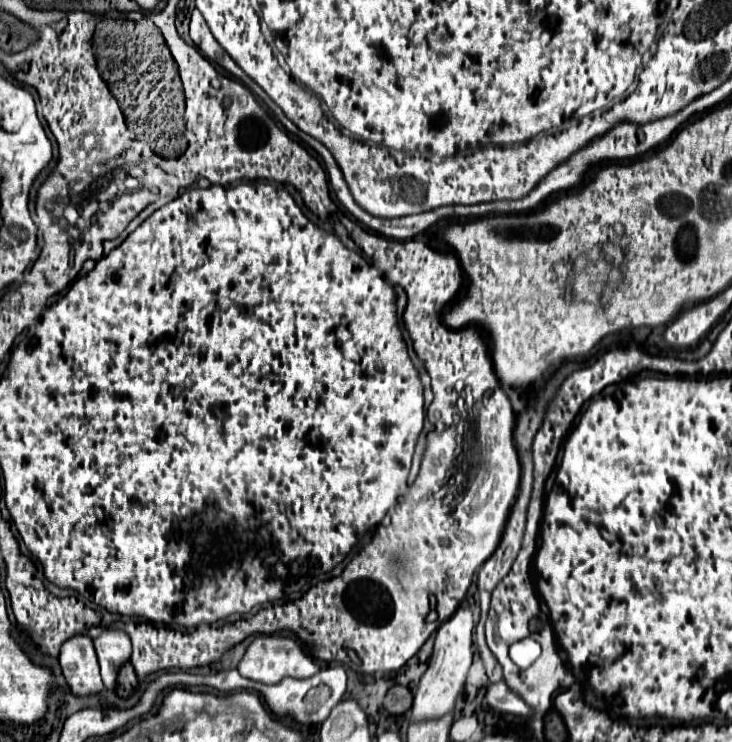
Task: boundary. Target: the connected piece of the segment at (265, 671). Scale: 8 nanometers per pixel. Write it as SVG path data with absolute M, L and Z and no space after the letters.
M257 636L251 646L247 648L241 664L239 664L239 674L257 680L261 684L277 684L277 680L283 680L285 676L291 678L309 678L319 672L319 664L313 660L313 656L303 648L301 642L285 638L285 636Z

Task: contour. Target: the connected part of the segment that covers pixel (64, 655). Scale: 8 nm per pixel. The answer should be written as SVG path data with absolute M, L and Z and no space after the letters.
M87 636L69 638L61 646L59 664L65 682L75 696L91 696L103 692L97 654L91 638Z

